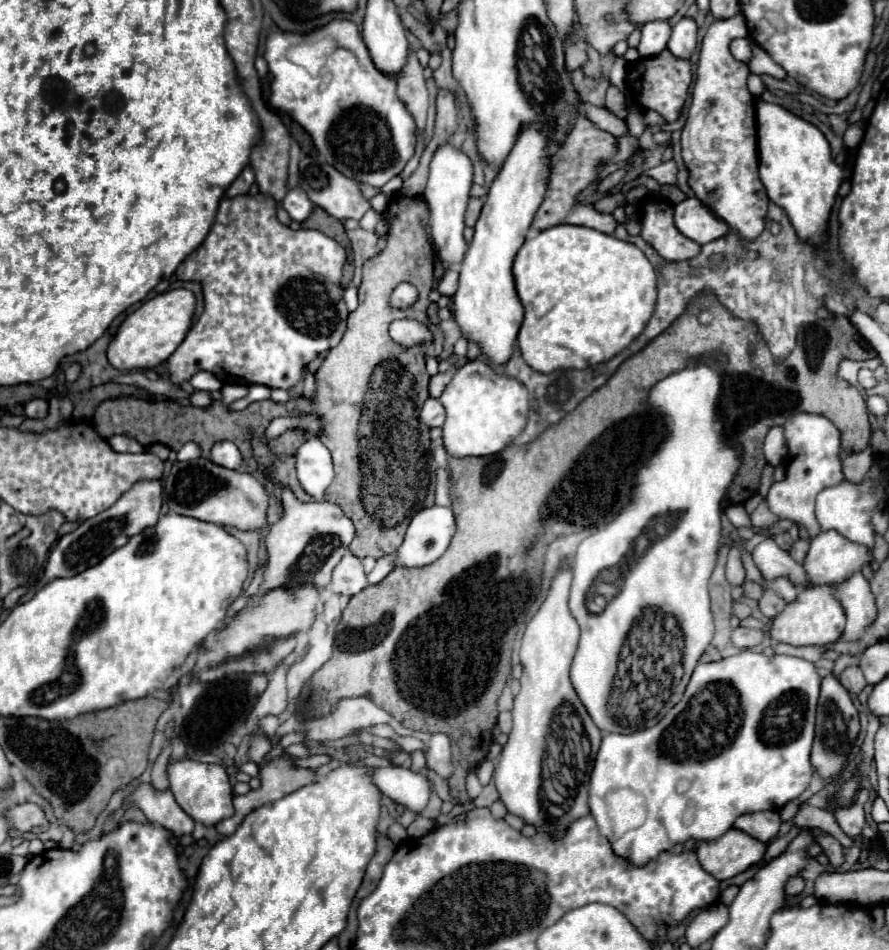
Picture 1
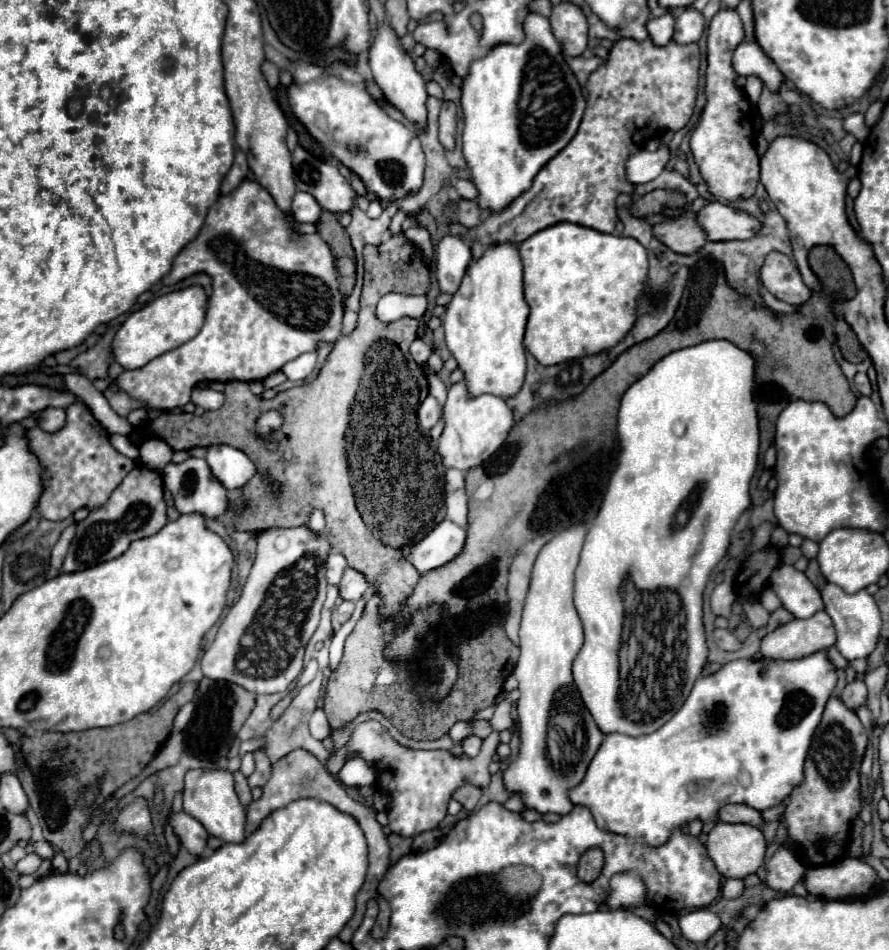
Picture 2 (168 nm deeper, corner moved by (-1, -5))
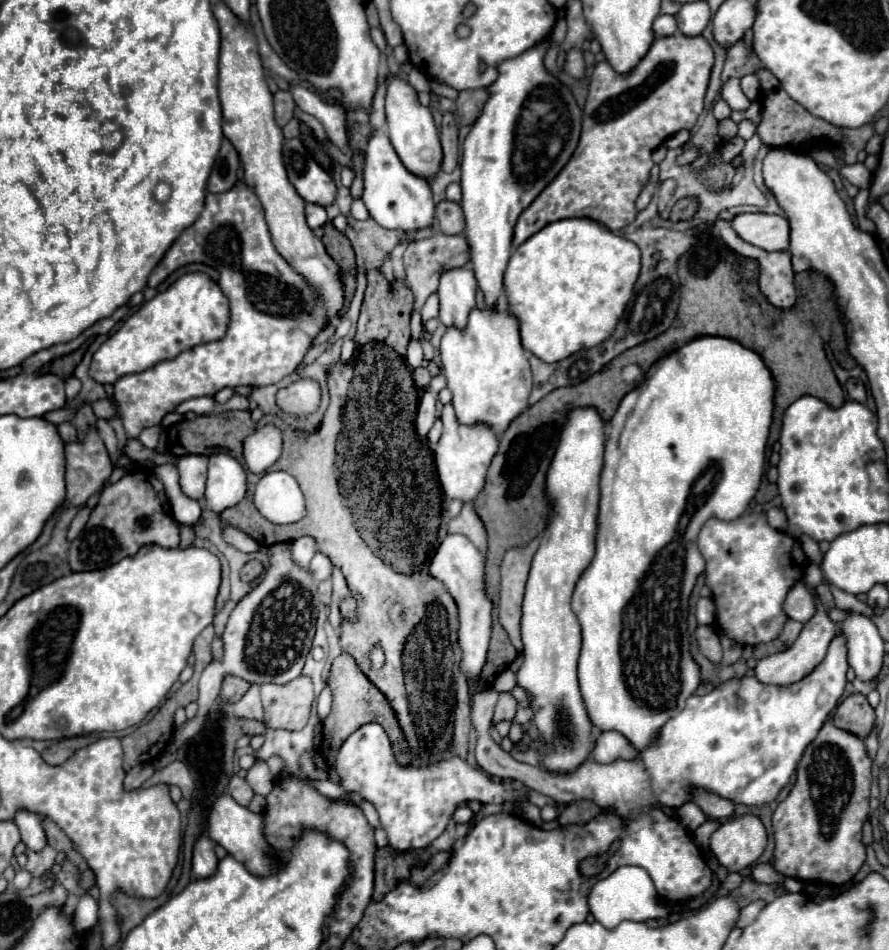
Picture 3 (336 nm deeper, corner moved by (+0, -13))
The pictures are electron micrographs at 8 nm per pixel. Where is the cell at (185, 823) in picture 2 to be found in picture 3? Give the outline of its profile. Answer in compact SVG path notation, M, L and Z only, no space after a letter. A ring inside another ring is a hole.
M202 836L194 846L192 872L196 874L196 878L206 878L214 874L214 868L218 868L218 858L214 854L214 842Z

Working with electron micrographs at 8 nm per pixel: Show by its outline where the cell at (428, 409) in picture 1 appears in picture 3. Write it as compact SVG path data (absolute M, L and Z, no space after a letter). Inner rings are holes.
M426 390L424 396L420 398L420 406L418 406L418 418L416 418L416 432L420 436L426 436L428 430L432 428L436 420L436 394Z

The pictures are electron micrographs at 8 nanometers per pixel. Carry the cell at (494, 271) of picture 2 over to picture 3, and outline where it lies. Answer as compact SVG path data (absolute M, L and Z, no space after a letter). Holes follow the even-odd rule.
M504 302L494 310L474 308L464 332L448 328L442 336L440 358L460 424L486 424L496 436L500 436L510 422L528 408L532 372L520 344L518 322Z

